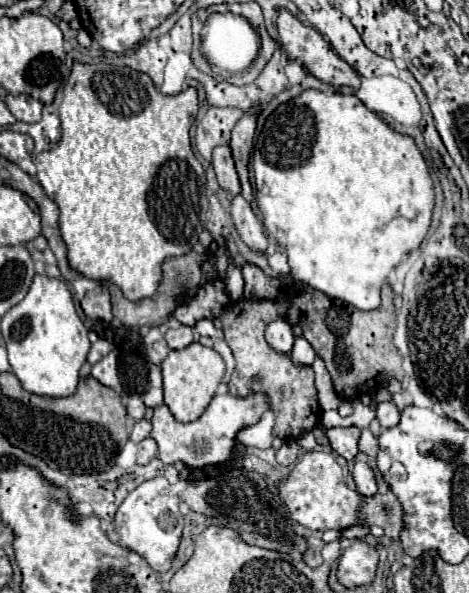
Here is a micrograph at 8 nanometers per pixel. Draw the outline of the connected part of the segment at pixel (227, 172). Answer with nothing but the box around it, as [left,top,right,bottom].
[212,144,240,196]

